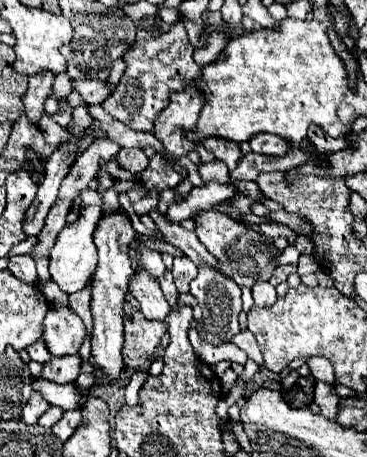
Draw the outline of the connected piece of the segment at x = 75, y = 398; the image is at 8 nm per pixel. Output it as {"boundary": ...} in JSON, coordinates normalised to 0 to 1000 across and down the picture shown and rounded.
{"boundary":[[[120,825],[87,829],[87,856],[98,856],[104,864],[114,864],[131,882],[174,895],[174,899],[202,899],[223,886],[234,860],[218,860],[207,851],[207,842],[158,842],[158,838],[136,838]]]}

